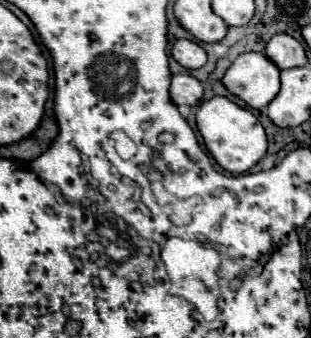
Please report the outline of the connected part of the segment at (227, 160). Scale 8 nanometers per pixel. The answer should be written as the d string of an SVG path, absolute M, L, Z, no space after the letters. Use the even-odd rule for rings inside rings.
M214 96L210 100L204 100L196 112L196 124L216 164L232 174L248 172L266 154L268 140L258 118L250 110L228 100L226 96Z

